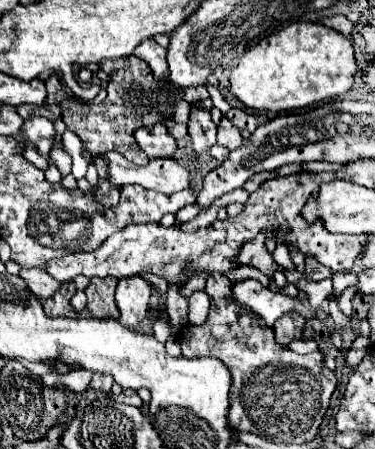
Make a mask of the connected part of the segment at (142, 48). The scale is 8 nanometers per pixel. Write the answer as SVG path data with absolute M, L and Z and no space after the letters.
M146 40L142 42L134 54L142 60L148 62L148 66L152 68L152 74L154 78L158 80L168 80L168 74L170 74L170 68L166 66L166 48L162 48L158 42L154 40Z

